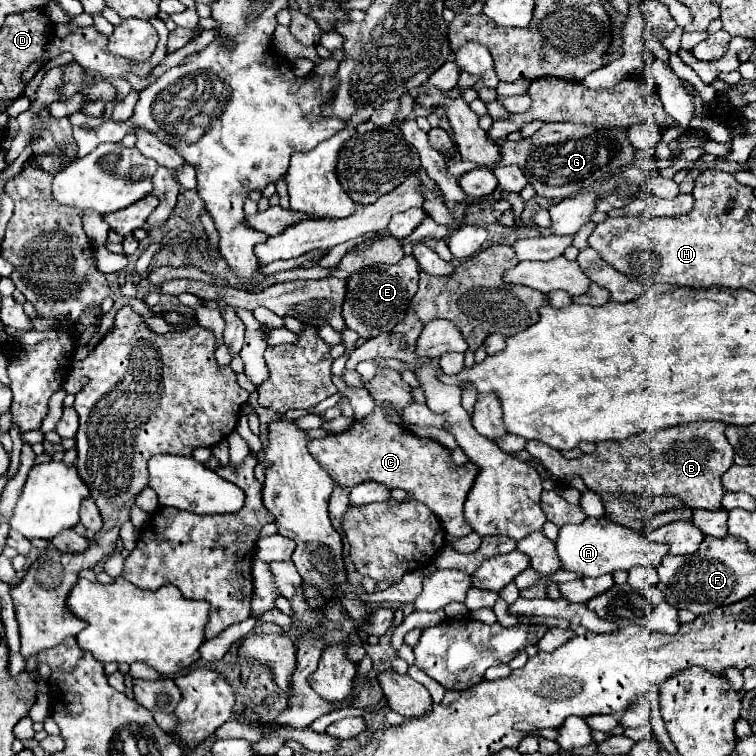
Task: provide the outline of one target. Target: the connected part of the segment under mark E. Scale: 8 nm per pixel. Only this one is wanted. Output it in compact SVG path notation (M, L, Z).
M403 256L397 264L373 264L361 268L347 278L347 296L343 302L343 318L349 330L355 330L361 338L369 340L381 332L391 332L403 318L417 294L419 264L415 256Z

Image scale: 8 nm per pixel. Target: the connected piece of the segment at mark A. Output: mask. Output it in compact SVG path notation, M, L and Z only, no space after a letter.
M587 518L581 524L565 524L559 530L555 540L557 556L563 570L571 570L583 576L603 576L615 570L631 570L633 566L653 566L661 564L661 558L667 554L667 544L655 544L645 534L631 532L621 524L613 524L603 518Z

